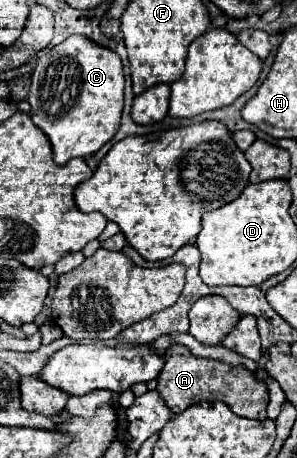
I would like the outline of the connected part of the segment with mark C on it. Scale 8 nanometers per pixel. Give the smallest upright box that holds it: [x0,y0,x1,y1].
[28,35,124,165]

